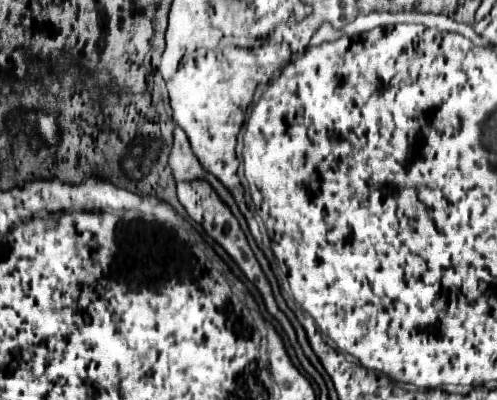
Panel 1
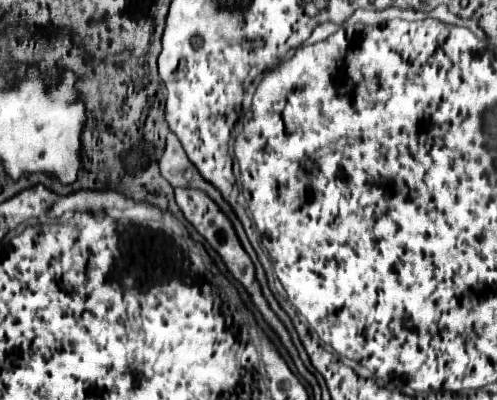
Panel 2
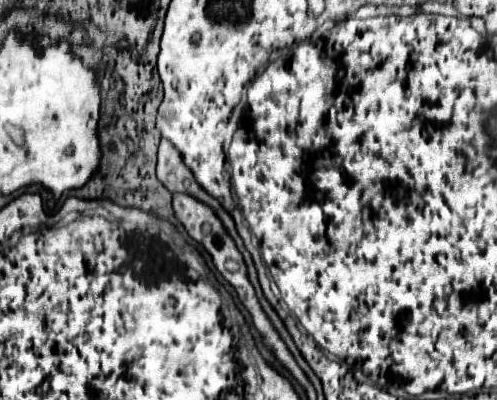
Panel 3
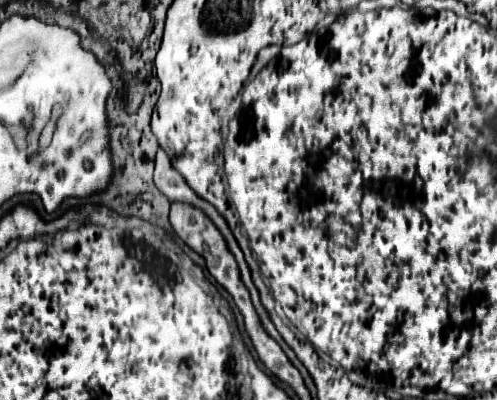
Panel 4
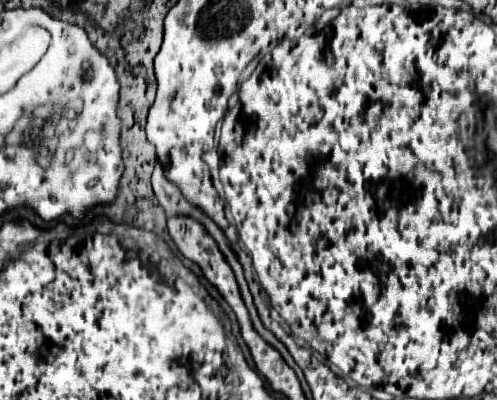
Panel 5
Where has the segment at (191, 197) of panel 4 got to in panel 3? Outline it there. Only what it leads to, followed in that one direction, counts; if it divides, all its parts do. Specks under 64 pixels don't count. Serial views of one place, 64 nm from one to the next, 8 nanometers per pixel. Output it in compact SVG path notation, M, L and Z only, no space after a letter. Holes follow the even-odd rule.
M168 140L160 142L160 150L158 150L158 180L162 184L166 184L166 188L170 192L188 192L192 196L196 196L200 202L212 204L216 210L218 206L222 206L214 196L210 196L192 176L192 172L188 170L188 166L182 160L182 154L176 152L176 146L170 144Z

